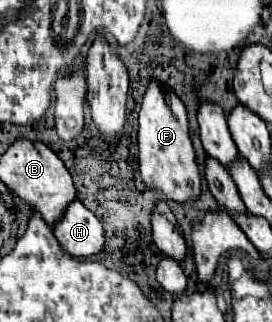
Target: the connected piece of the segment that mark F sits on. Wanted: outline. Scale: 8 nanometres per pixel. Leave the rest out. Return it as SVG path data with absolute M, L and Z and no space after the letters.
M156 79L148 83L140 109L140 131L138 131L138 159L140 173L148 187L160 191L166 199L188 201L200 195L200 173L194 159L194 149L188 137L186 107L180 97L162 87Z

